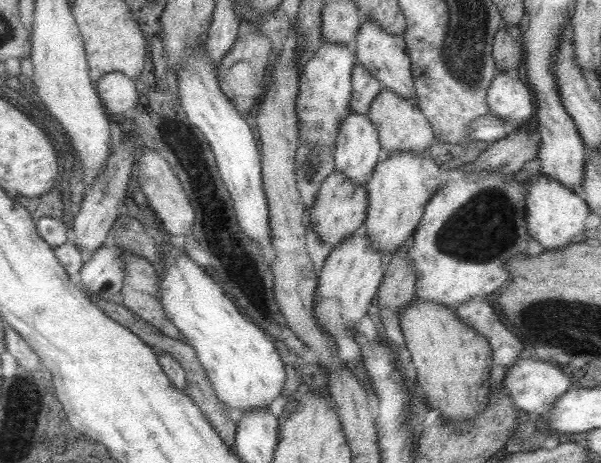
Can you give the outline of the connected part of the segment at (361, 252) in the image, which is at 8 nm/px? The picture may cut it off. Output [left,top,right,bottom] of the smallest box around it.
[314,226,384,347]

